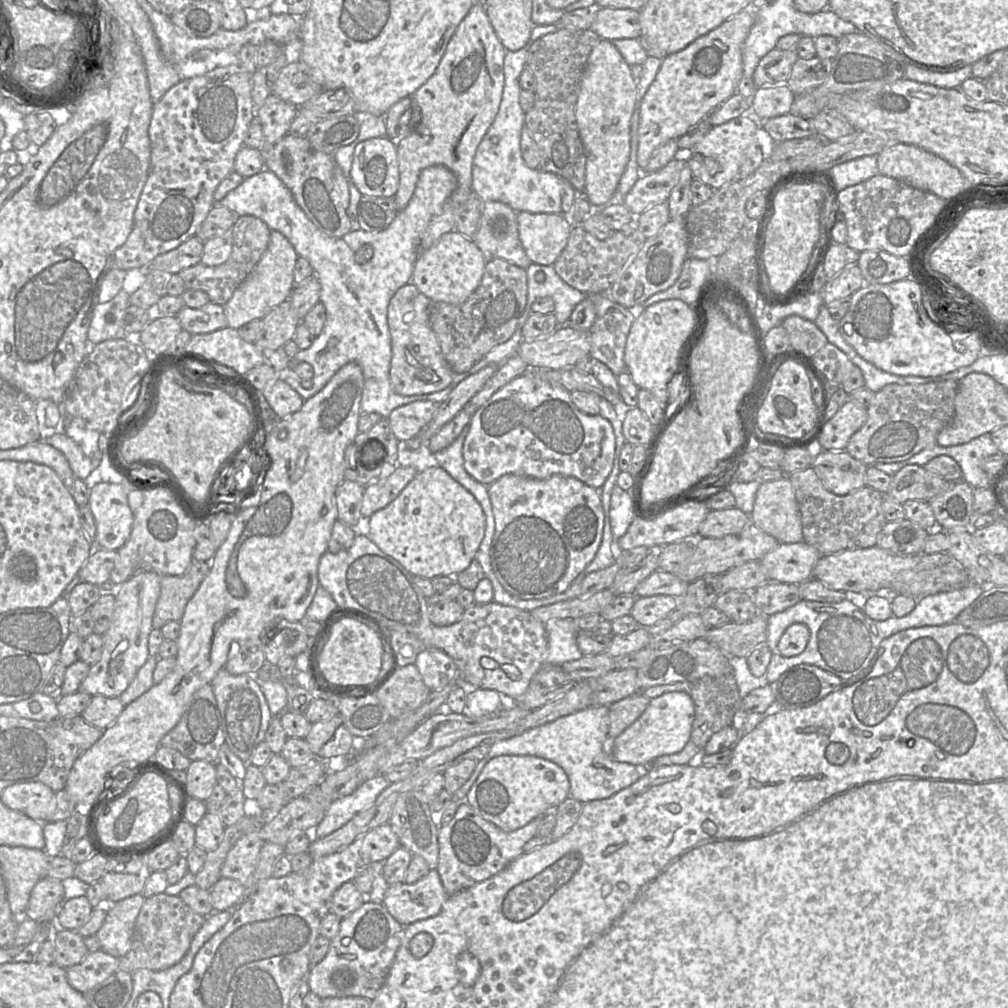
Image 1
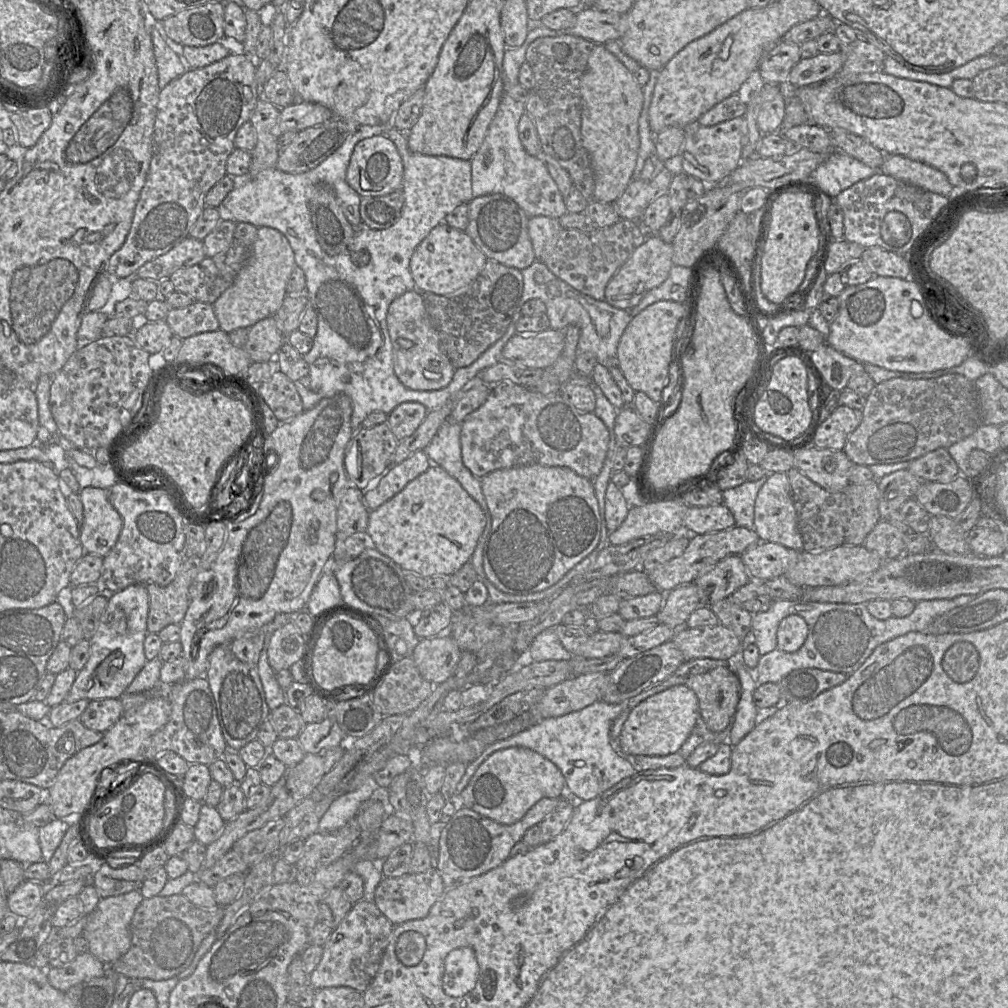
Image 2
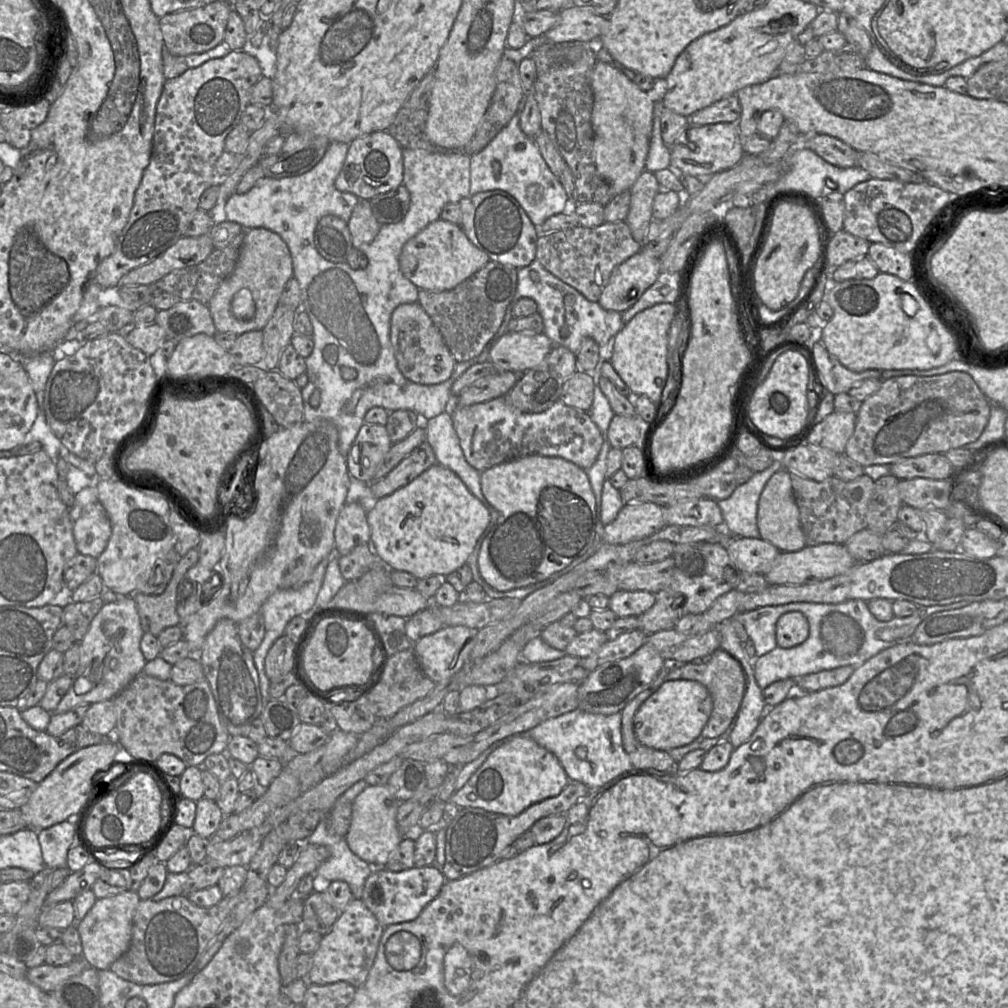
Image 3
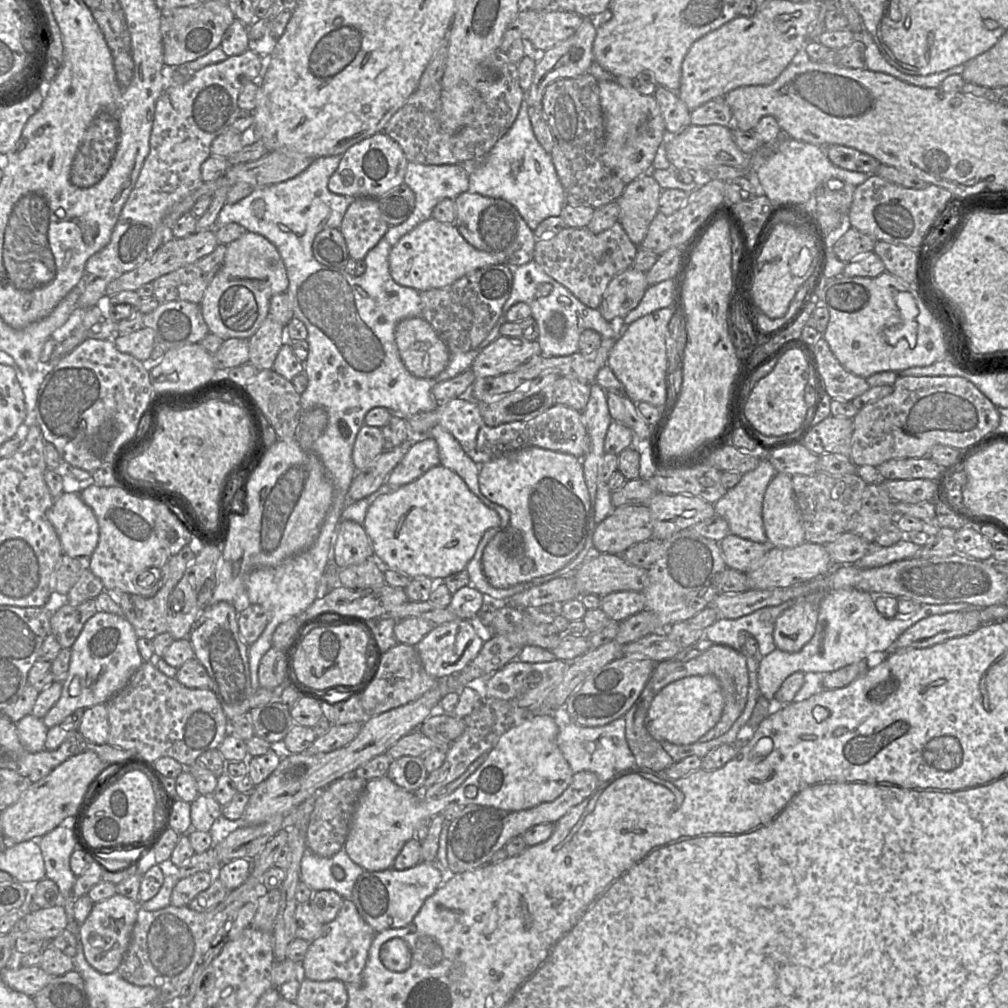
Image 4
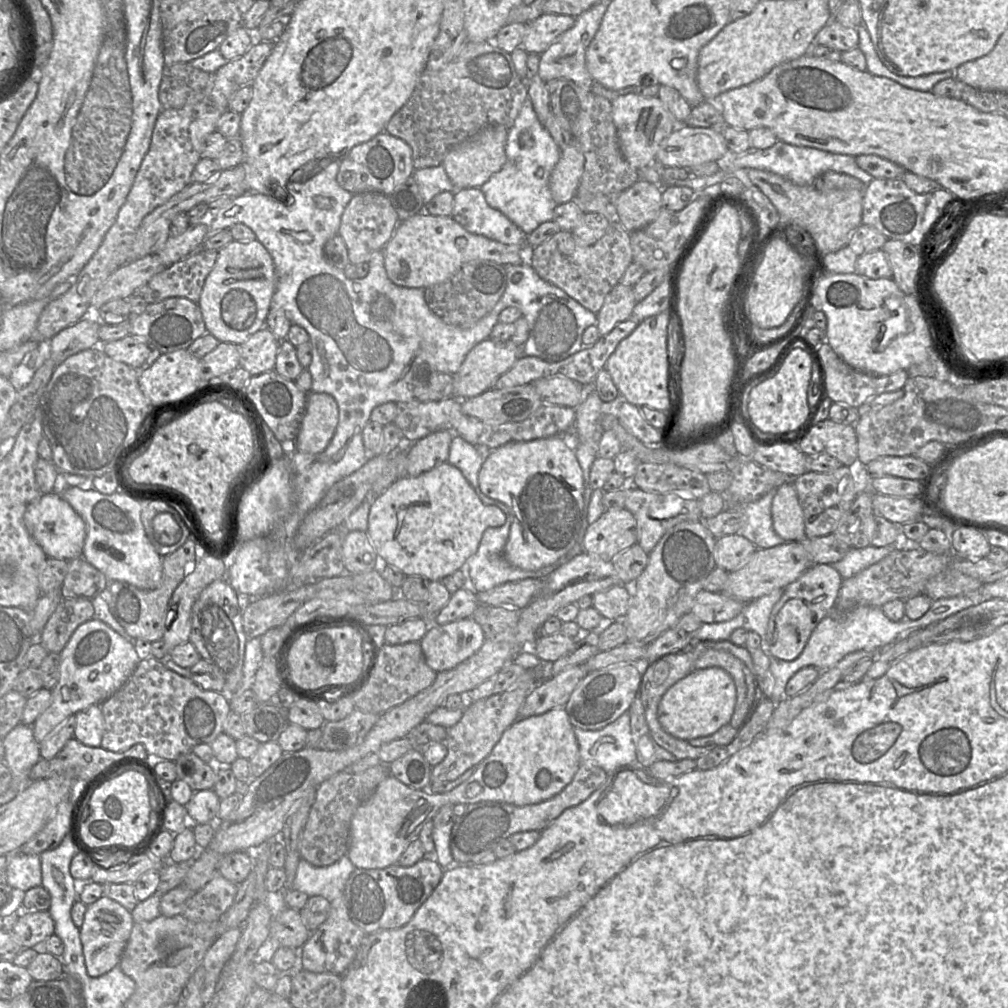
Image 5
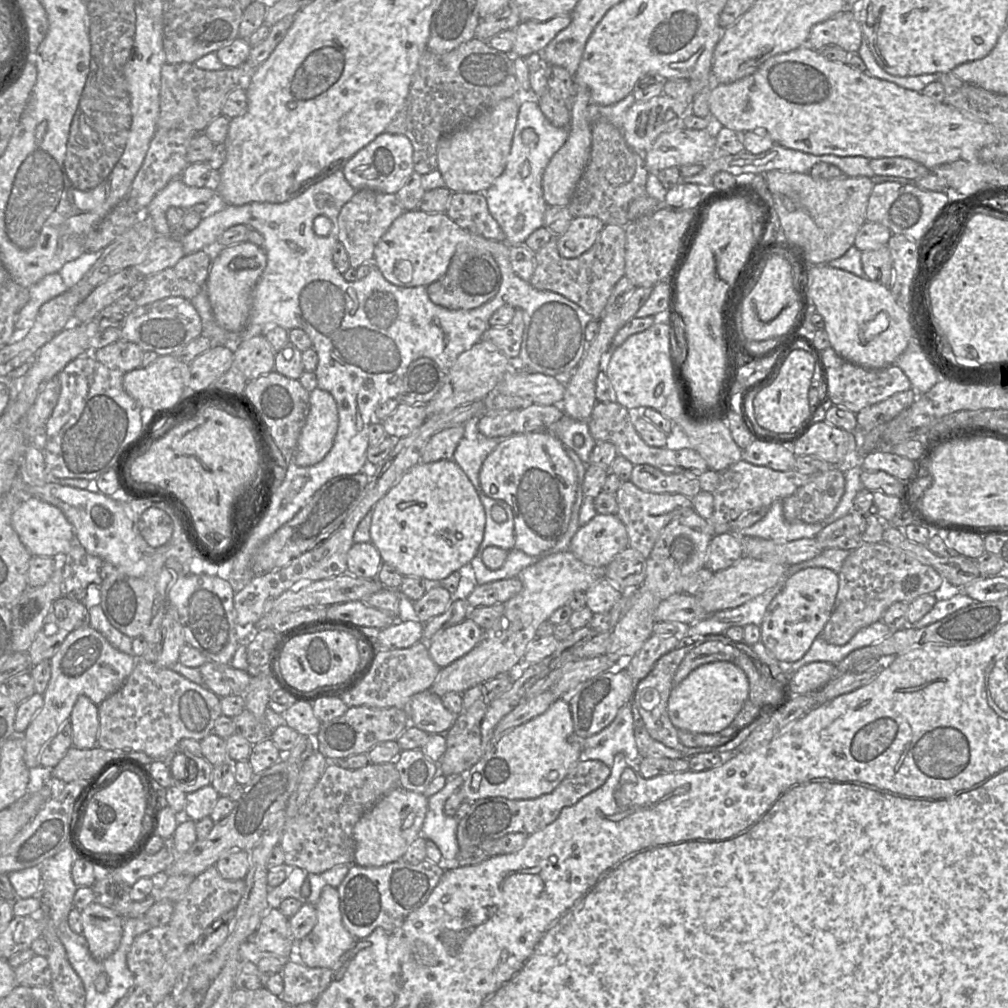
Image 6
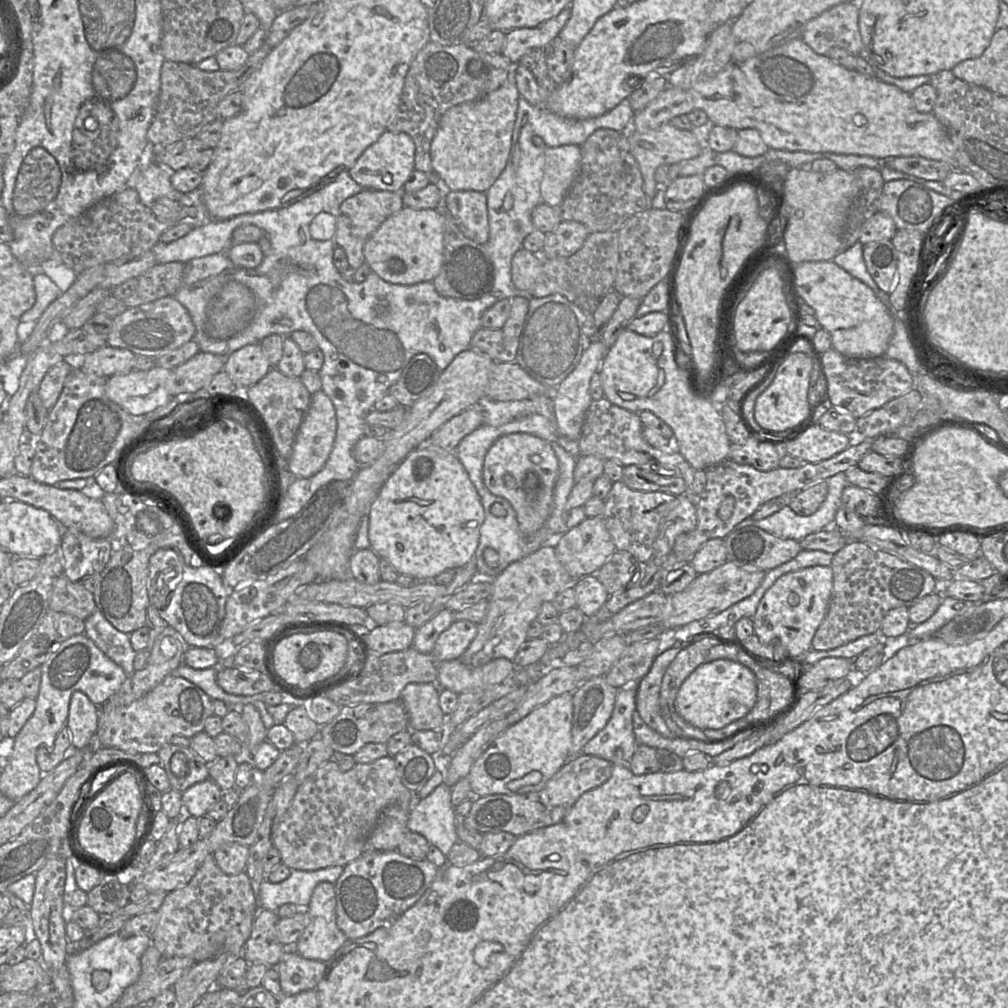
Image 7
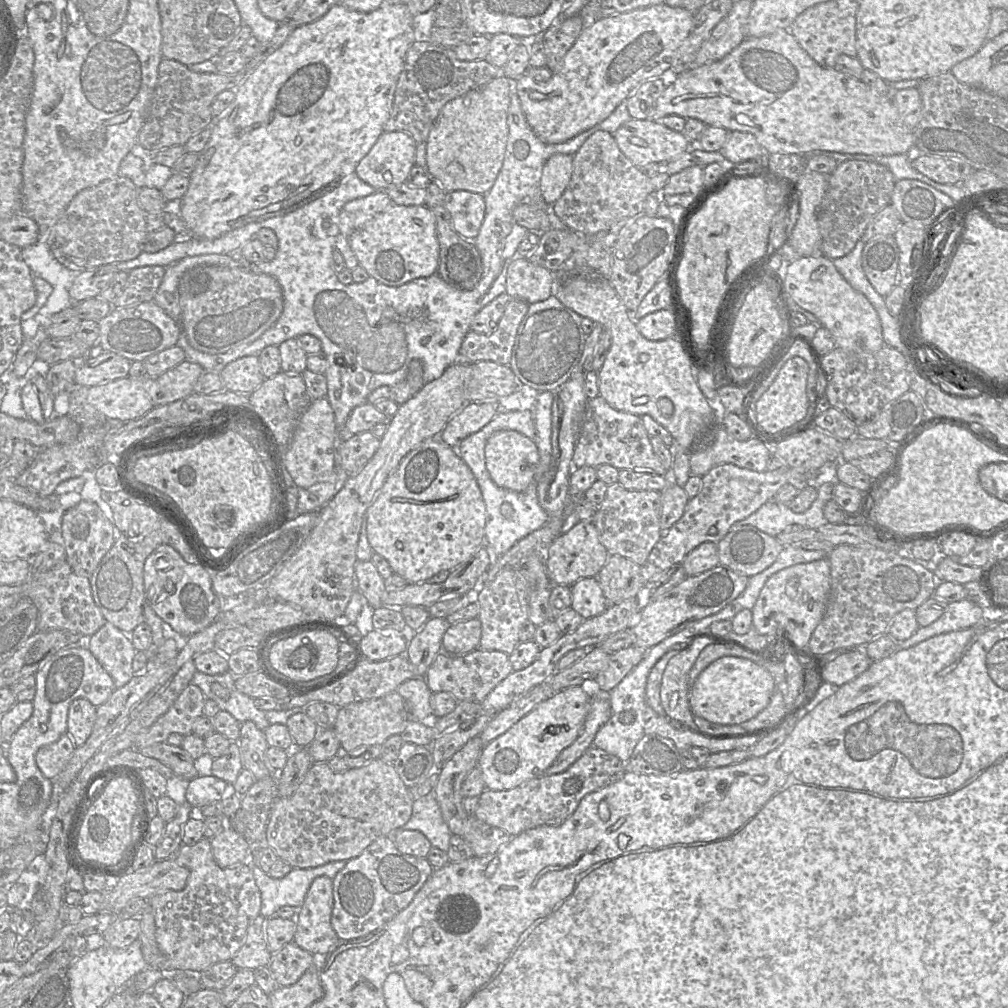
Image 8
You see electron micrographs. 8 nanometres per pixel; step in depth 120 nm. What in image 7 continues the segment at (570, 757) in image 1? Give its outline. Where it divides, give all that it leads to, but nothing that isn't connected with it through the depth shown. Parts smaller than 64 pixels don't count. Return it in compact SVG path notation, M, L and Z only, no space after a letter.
M628 685L617 691L613 713L607 725L584 746L582 753L594 755L613 764L617 748L623 750L624 761L629 767L637 746L633 728L636 710L636 685Z

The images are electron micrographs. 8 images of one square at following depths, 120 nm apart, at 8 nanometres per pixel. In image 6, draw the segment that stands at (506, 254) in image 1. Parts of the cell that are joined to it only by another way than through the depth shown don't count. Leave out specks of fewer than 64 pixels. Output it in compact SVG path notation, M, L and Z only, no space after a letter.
M480 192L452 193L445 213L463 230L490 240L505 240L504 232L491 216L486 198Z

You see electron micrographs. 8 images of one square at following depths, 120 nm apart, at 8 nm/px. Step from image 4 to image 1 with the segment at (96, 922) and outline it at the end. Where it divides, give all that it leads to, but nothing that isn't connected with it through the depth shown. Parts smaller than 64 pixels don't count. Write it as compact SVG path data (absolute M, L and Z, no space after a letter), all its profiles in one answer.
M141 893L106 904L108 906L106 918L95 934L102 951L116 958L128 953L132 944L134 925L144 901Z

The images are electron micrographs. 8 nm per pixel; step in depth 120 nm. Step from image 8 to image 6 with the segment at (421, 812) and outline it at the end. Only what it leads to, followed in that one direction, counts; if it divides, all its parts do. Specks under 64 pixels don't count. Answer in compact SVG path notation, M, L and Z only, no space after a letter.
M465 773L447 777L445 786L428 798L428 809L420 836L433 841L445 860L455 859L460 848L456 838L459 820L444 813L444 804L454 791L461 788L464 778Z

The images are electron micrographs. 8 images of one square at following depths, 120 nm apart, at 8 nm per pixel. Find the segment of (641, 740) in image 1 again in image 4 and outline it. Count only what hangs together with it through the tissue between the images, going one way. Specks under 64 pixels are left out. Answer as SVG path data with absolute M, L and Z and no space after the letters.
M713 675L688 676L671 682L654 696L645 718L645 726L657 741L692 744L717 724L723 707L722 689Z

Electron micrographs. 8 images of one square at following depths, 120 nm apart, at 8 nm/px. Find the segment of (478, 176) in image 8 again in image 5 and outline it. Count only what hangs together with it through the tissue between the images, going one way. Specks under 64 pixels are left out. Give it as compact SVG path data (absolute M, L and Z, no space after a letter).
M503 125L487 126L448 151L441 164L456 189L481 188L493 174L501 170L506 162L508 131Z

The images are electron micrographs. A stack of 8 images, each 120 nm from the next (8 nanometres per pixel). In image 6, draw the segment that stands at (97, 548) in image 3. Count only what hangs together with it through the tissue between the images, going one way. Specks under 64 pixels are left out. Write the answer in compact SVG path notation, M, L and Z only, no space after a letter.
M27 496L14 511L11 524L22 544L32 556L61 558L70 551L75 542L73 526L63 512L33 496Z

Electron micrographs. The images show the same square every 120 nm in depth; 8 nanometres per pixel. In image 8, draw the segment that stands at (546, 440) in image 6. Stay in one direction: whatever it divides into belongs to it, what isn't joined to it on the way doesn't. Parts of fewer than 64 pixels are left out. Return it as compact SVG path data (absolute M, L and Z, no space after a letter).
M513 430L493 433L485 445L485 465L493 482L504 489L521 492L534 479L539 464L539 452L535 442Z

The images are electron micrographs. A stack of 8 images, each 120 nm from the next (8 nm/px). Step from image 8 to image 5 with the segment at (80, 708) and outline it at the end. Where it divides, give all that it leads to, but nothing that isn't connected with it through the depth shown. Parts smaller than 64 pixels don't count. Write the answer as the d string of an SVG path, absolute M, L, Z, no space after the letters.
M99 704L78 711L75 714L74 737L84 745L101 747L104 733L104 718Z

